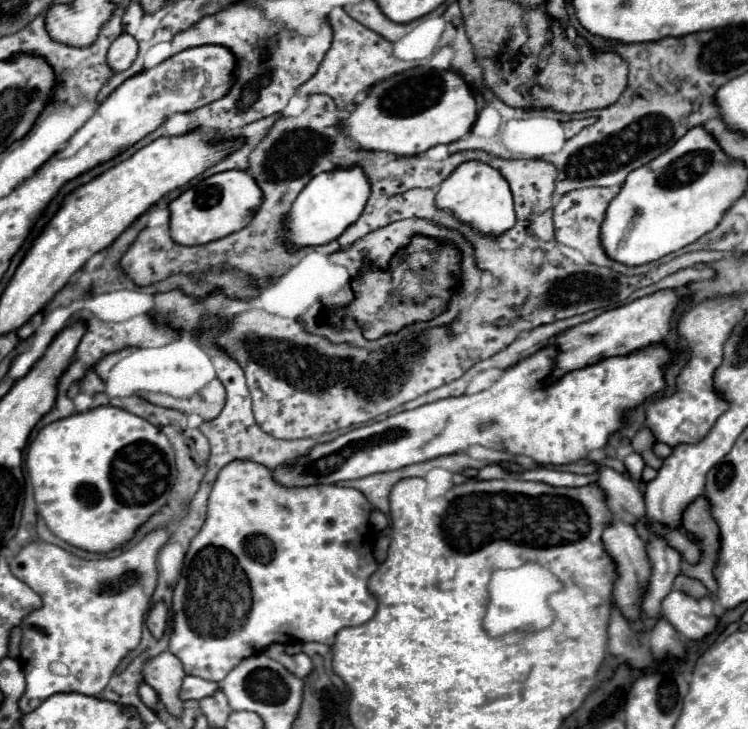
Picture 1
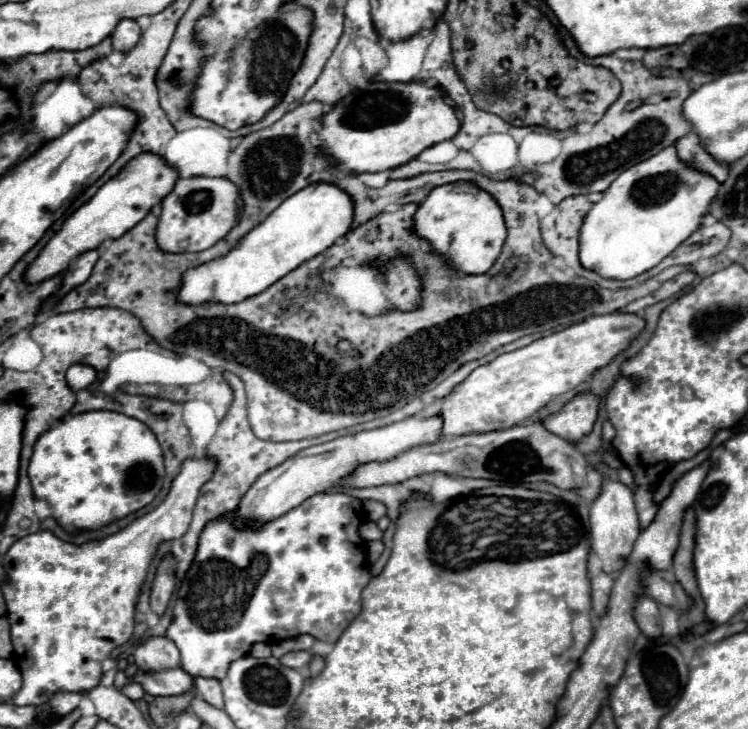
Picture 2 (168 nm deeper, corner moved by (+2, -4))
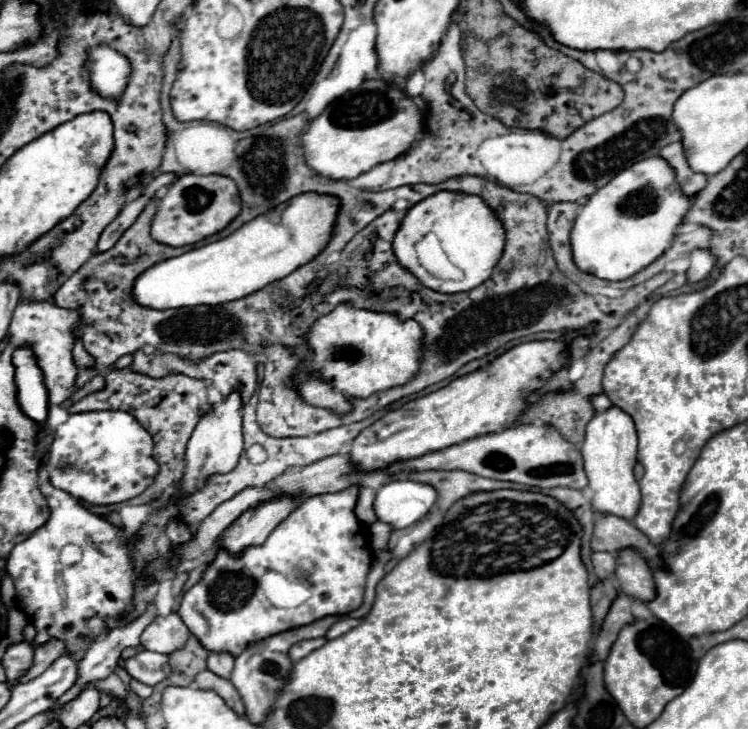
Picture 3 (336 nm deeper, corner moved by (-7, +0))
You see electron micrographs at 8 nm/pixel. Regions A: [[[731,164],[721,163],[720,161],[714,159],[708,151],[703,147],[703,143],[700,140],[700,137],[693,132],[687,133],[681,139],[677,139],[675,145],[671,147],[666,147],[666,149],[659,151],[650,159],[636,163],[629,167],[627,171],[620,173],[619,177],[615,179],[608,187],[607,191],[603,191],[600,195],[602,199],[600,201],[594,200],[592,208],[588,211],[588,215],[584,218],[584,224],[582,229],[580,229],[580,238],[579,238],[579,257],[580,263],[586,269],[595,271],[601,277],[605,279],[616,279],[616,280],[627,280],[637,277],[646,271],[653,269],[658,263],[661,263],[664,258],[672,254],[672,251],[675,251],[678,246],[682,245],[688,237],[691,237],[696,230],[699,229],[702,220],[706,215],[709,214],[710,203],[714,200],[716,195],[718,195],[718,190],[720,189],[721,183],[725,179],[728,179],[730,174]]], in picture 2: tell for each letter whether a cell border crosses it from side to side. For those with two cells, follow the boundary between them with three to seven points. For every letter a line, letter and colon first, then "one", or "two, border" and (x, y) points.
A: two, border (675, 145), (676, 153), (685, 162), (711, 174), (720, 184)

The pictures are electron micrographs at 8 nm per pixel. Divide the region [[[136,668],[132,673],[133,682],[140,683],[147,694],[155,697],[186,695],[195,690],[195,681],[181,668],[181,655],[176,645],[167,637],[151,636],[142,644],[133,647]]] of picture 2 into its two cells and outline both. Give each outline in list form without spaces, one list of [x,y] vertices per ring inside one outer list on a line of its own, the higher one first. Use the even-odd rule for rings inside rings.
[[[151,636],[132,650],[137,672],[161,673],[181,666],[180,652],[173,641],[165,636]]]
[[[181,666],[161,673],[132,673],[133,682],[140,683],[147,694],[155,697],[186,695],[195,690],[195,681]]]

